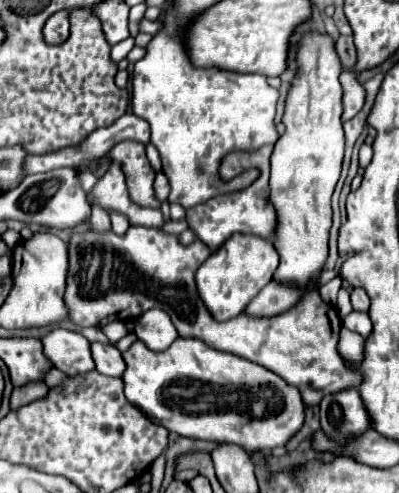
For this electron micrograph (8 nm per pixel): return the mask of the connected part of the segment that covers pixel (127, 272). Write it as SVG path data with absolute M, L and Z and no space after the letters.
M133 225L123 235L115 235L113 229L103 233L93 229L85 233L71 233L67 251L69 251L69 271L67 271L65 307L69 311L69 319L79 327L105 327L113 319L119 321L137 319L141 313L157 307L169 313L181 337L197 337L207 345L211 345L213 349L227 351L245 357L253 363L259 363L263 367L269 367L273 373L277 373L279 377L289 381L289 385L295 385L301 391L305 405L319 405L319 401L325 395L337 393L347 387L357 387L361 383L361 373L349 371L349 367L337 353L337 341L341 329L337 307L325 303L319 297L317 289L309 289L309 293L305 293L297 305L275 317L249 317L247 313L241 313L229 321L215 321L213 315L207 311L205 303L201 301L195 283L195 272L211 255L211 249L207 249L207 245L201 241L195 241L191 245L181 245L179 235L171 235L153 227Z

